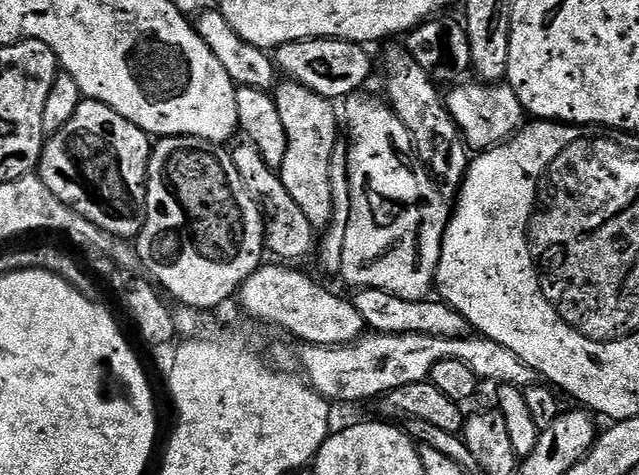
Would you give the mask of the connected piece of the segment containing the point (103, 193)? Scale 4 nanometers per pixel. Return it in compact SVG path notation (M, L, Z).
M83 99L77 105L77 113L73 113L62 129L44 142L37 174L49 193L69 205L69 209L93 221L93 225L116 239L131 241L138 237L143 228L143 216L147 209L147 166L152 146L152 136L137 125L125 121L121 113L95 99Z

